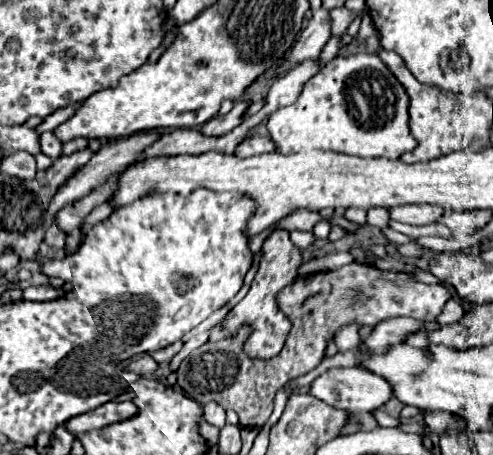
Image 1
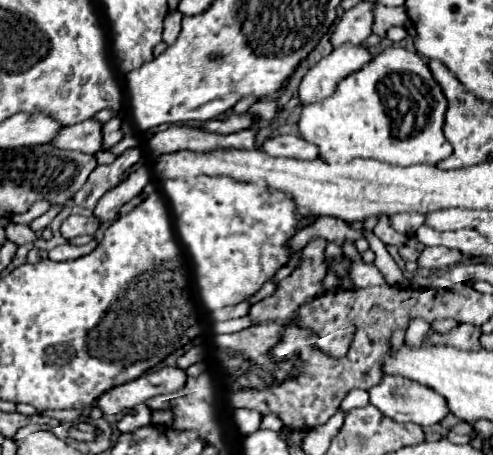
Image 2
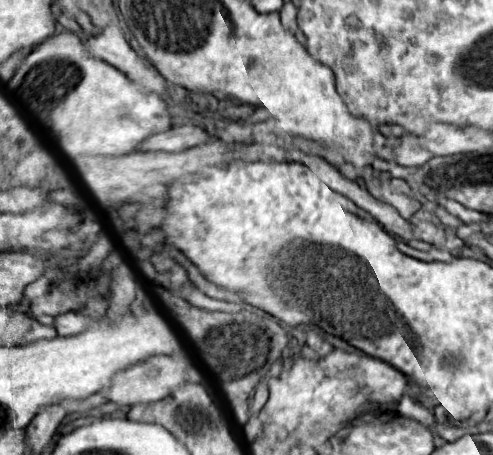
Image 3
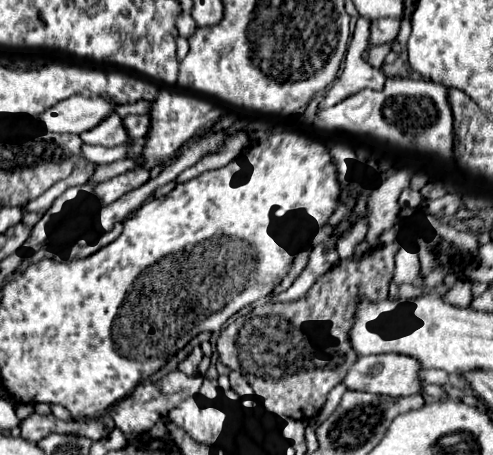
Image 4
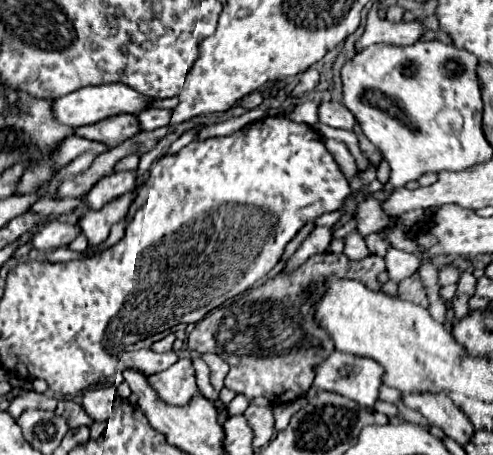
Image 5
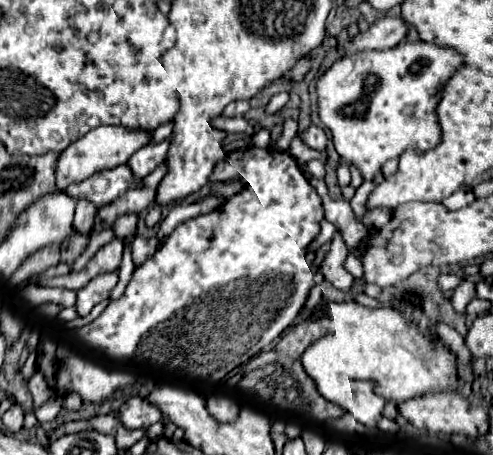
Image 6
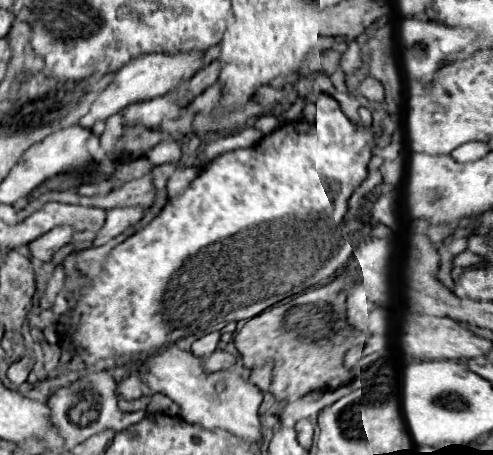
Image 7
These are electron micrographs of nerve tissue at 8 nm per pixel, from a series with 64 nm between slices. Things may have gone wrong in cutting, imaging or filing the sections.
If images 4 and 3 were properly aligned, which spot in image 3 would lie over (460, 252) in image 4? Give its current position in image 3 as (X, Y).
(67, 284)

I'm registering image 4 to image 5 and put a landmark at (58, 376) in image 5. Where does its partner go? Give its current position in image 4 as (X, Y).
(75, 389)

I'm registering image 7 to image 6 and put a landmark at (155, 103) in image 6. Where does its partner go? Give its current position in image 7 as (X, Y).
(196, 34)

